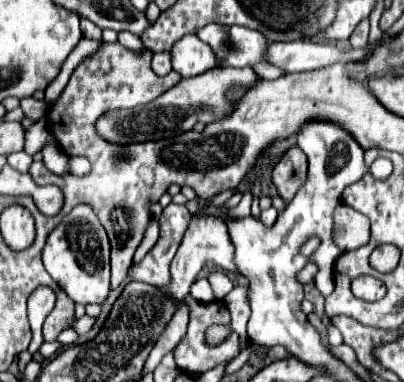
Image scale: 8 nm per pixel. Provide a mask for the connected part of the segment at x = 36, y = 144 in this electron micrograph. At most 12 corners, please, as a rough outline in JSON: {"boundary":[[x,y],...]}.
{"boundary":[[39,120],[31,126],[25,152],[37,154],[55,138],[47,130],[47,122]]}

